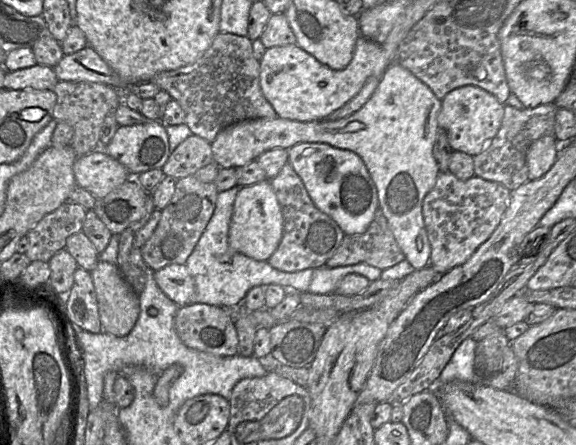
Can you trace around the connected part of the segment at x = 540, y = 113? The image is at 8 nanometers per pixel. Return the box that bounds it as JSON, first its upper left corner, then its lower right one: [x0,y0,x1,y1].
[473,102,558,191]

